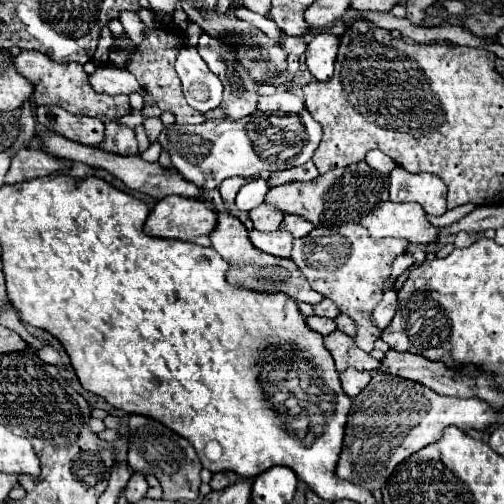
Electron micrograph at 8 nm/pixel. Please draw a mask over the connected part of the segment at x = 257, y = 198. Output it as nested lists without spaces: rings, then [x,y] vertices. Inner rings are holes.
[[[259,180],[259,182],[249,182],[249,184],[245,184],[245,186],[237,192],[235,206],[237,206],[239,210],[249,212],[249,210],[257,208],[257,206],[265,200],[267,190],[269,190],[269,186],[267,186],[265,182],[261,182],[261,180]]]

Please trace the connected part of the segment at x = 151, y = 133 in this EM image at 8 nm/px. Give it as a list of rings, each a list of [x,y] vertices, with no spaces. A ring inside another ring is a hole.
[[[147,118],[147,120],[143,122],[143,126],[145,126],[145,132],[147,132],[149,140],[151,140],[151,142],[157,142],[157,136],[159,136],[161,130],[163,130],[163,122],[161,122],[159,118]]]

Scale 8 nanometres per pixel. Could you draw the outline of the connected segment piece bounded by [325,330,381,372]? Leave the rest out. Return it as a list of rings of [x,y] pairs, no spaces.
[[[331,332],[329,336],[325,336],[325,348],[331,352],[331,356],[335,358],[335,366],[339,372],[347,370],[349,366],[357,368],[357,370],[367,370],[367,372],[375,372],[381,364],[379,360],[375,360],[371,354],[363,352],[351,336],[347,336],[345,332]]]

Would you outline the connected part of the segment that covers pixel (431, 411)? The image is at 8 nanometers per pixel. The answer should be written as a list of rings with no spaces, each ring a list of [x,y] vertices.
[[[381,372],[373,374],[365,390],[353,398],[335,476],[371,492],[381,490],[395,466],[413,452],[439,440],[445,426],[457,426],[461,430],[485,430],[495,422],[497,412],[479,398],[439,396],[433,390],[401,376]]]

